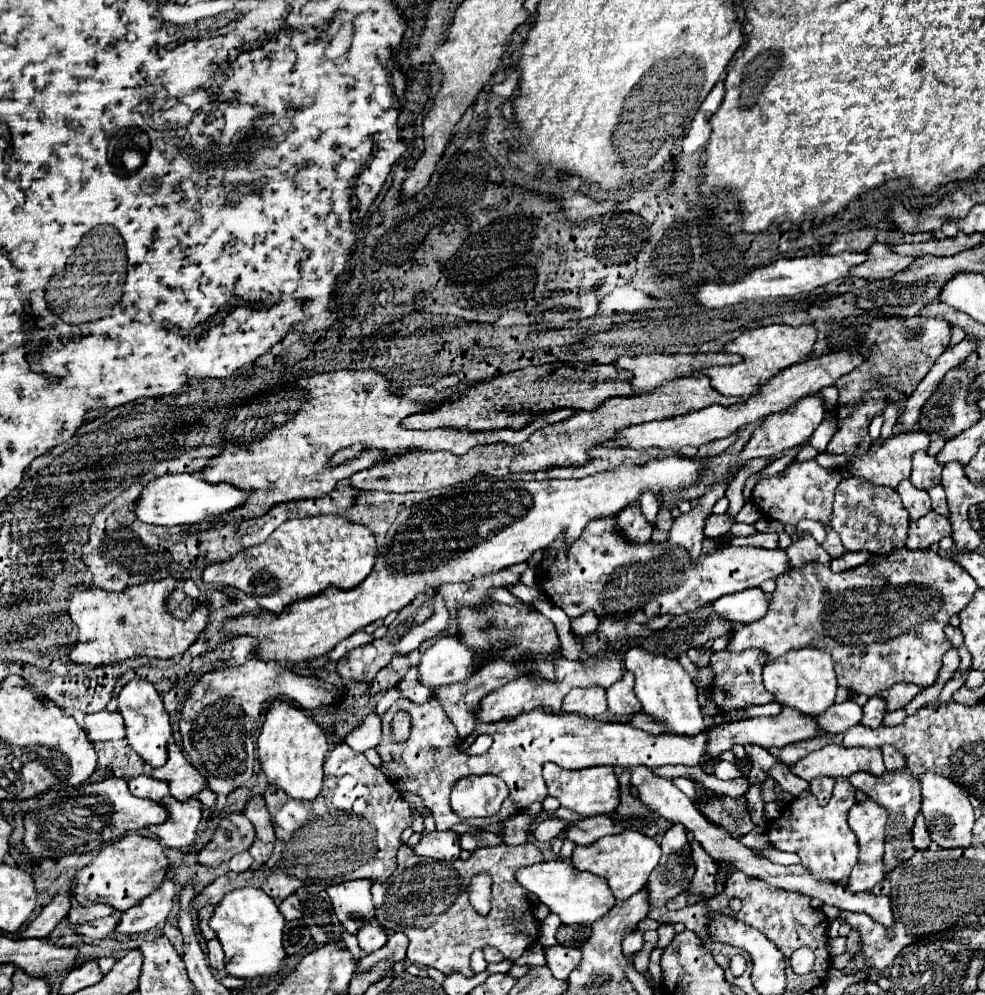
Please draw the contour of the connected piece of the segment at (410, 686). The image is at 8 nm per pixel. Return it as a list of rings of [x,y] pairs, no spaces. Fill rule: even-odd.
[[[415,666],[409,668],[409,672],[397,684],[397,688],[401,690],[401,698],[407,698],[407,700],[411,700],[415,704],[425,704],[427,700],[431,700],[431,690],[417,682],[417,668]]]

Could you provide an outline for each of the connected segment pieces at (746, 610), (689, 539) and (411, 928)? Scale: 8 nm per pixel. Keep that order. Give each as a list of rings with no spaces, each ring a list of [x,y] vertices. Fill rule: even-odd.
[[[747,588],[713,602],[713,612],[723,620],[749,624],[761,620],[765,616],[767,606],[769,600],[761,588]]]
[[[713,484],[711,488],[707,488],[707,492],[699,498],[697,508],[691,508],[691,512],[675,518],[669,532],[669,542],[677,542],[679,546],[685,546],[689,554],[697,554],[705,540],[705,520],[711,516],[715,502],[725,496],[725,490],[727,484]]]
[[[499,844],[473,850],[469,860],[437,862],[413,854],[409,846],[399,848],[399,868],[385,882],[371,880],[371,894],[377,920],[383,928],[403,932],[409,936],[407,958],[411,962],[425,964],[443,974],[461,972],[473,976],[469,958],[475,948],[493,946],[509,960],[517,960],[531,944],[535,944],[539,926],[533,916],[533,906],[527,900],[527,890],[515,882],[515,870],[541,862],[543,854],[533,844]],[[489,872],[493,876],[491,912],[481,916],[469,904],[465,892],[467,882],[479,874]]]

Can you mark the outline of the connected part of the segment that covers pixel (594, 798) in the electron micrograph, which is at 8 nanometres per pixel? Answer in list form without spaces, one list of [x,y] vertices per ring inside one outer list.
[[[545,764],[543,778],[549,788],[549,796],[555,796],[561,802],[561,806],[575,810],[581,816],[611,814],[619,806],[619,780],[615,768],[593,766],[583,770],[565,770],[557,764]]]

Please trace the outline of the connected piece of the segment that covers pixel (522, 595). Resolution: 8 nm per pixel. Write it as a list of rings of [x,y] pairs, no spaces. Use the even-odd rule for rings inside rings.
[[[515,584],[515,586],[509,588],[509,592],[511,592],[513,596],[517,596],[519,600],[523,600],[523,602],[533,602],[533,598],[545,600],[545,596],[543,596],[541,592],[537,592],[535,586],[533,586],[533,588],[527,588],[525,584]]]

